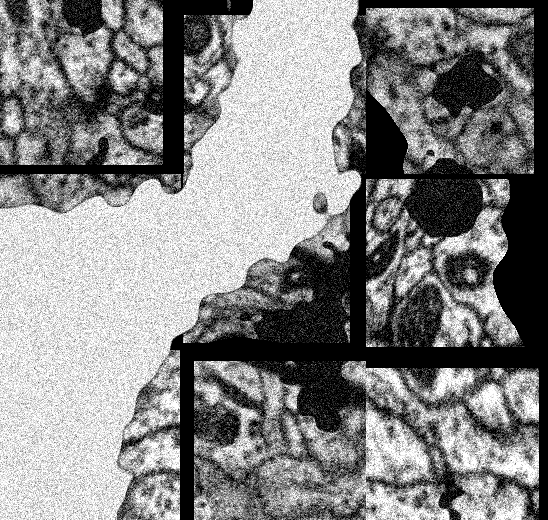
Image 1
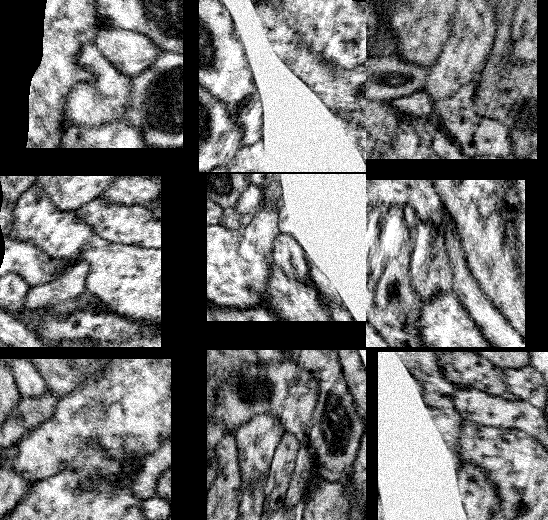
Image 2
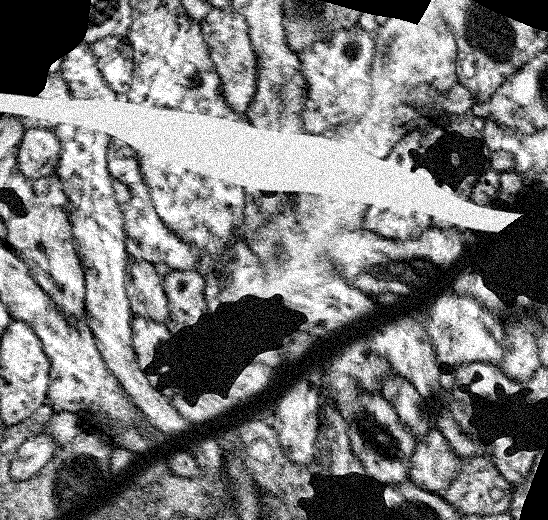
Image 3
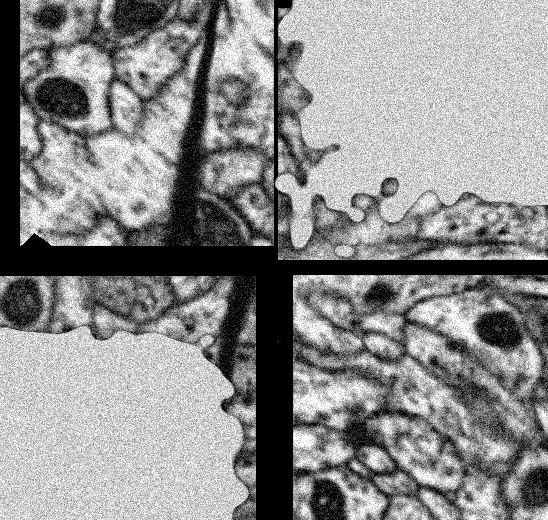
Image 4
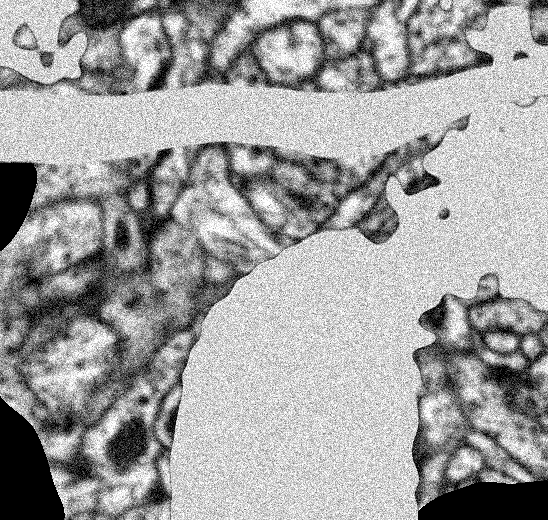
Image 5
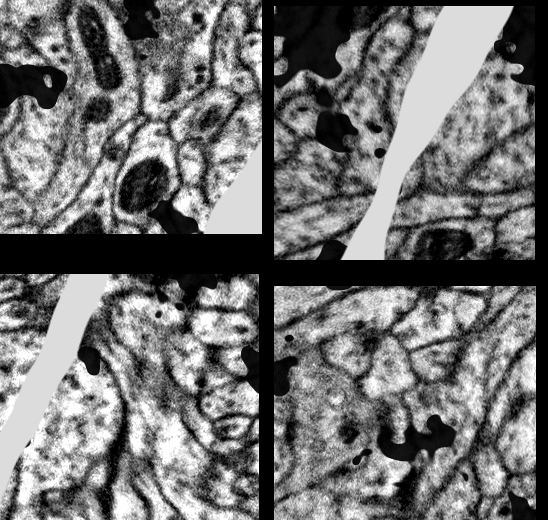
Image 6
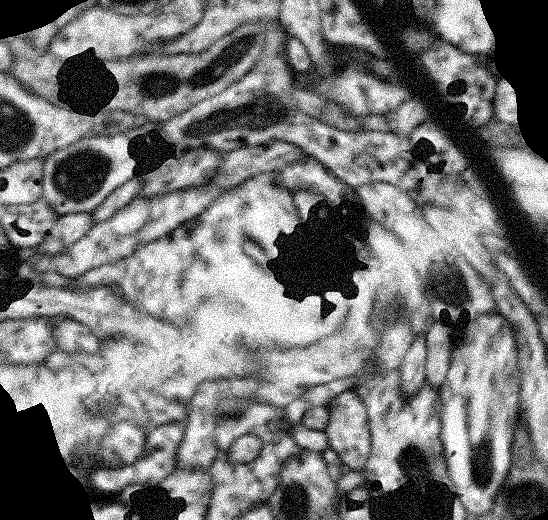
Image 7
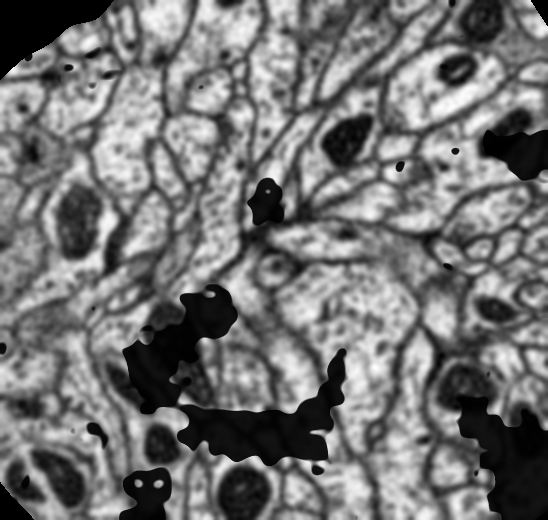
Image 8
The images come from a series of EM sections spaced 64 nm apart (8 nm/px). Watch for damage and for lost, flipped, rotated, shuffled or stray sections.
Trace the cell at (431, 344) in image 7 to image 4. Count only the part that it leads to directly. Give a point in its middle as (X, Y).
(392, 324)

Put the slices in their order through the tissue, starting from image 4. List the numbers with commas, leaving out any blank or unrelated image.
4, 1, 8, 7, 6, 2, 5, 3

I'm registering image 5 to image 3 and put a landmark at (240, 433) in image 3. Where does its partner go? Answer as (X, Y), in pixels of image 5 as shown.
(180, 244)

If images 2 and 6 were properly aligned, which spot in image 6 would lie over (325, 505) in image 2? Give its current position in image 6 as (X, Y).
(517, 236)

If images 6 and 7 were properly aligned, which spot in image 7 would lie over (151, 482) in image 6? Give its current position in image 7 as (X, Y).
(206, 367)

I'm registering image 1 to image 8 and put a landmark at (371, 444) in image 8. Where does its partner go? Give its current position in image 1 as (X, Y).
(446, 461)

